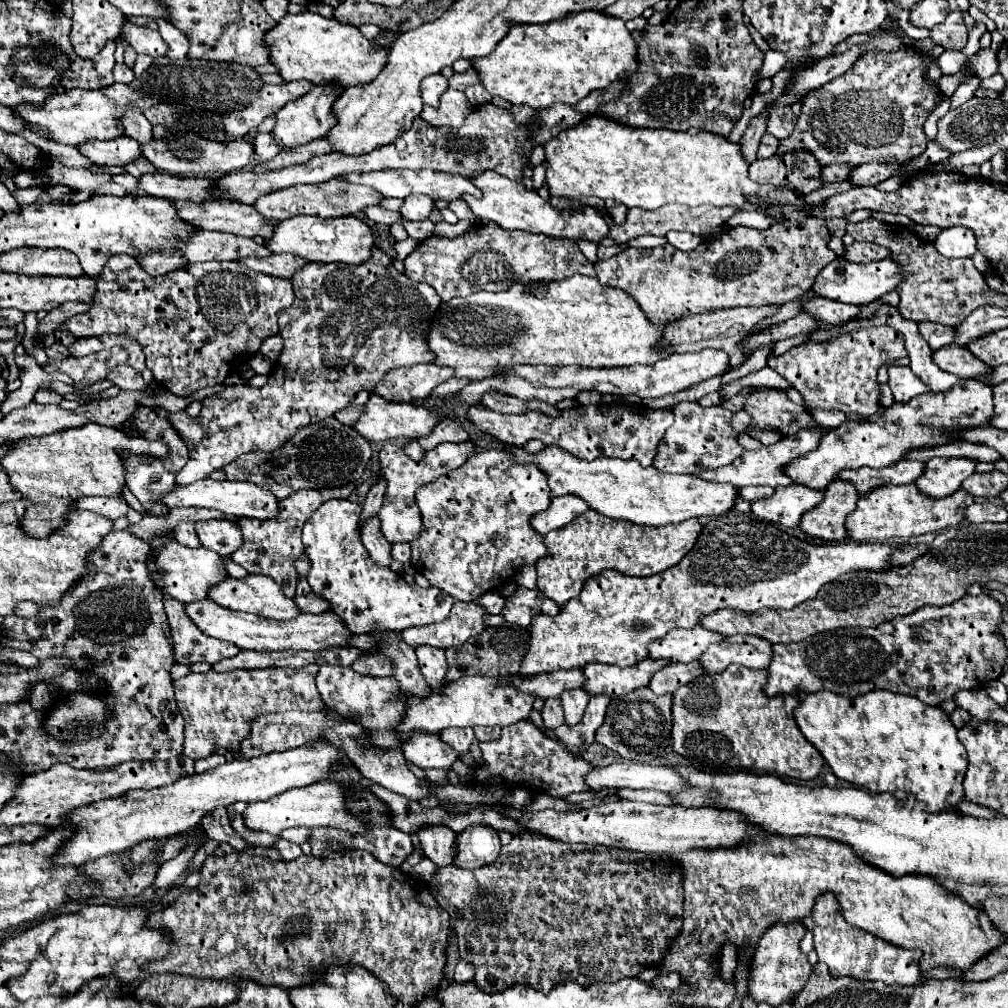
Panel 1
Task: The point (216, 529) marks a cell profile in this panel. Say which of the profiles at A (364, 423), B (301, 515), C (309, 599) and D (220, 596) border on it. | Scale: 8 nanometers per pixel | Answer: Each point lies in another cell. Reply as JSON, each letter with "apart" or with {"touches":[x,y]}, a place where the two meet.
{"A":"apart","B":{"touches":[242,539]},"C":"apart","D":"apart"}

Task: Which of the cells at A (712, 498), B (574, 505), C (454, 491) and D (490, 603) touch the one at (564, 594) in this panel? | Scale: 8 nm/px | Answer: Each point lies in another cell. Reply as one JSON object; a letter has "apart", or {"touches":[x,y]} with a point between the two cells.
{"A":{"touches":[639,523]},"B":{"touches":[567,523]},"C":{"touches":[546,551]},"D":"apart"}

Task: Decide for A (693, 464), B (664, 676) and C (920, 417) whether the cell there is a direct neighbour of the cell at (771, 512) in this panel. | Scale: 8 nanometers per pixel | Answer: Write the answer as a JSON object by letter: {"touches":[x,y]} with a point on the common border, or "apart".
{"A":"apart","B":"apart","C":{"touches":[808,486]}}

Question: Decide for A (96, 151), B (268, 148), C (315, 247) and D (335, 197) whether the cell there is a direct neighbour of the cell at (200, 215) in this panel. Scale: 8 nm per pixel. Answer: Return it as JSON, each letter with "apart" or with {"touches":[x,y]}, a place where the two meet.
{"A":"apart","B":"apart","C":{"touches":[272,232]},"D":{"touches":[262,214]}}

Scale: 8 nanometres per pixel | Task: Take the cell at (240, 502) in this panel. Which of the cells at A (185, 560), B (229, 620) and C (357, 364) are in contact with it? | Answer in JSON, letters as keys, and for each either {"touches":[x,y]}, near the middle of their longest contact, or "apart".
{"A":"apart","B":"apart","C":{"touches":[192,482]}}

